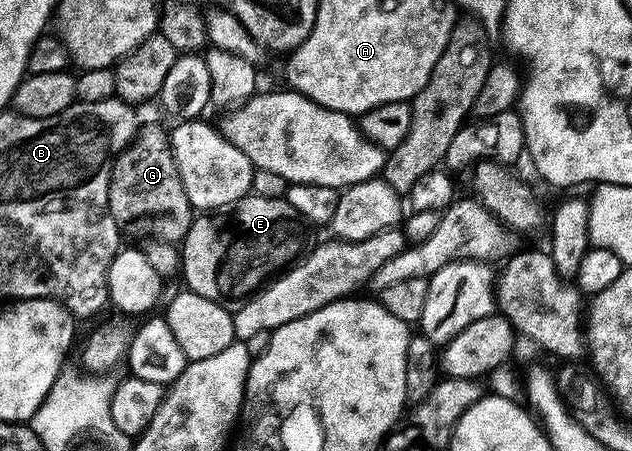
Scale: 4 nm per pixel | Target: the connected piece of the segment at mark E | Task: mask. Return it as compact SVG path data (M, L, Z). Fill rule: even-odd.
M250 194L230 204L227 210L213 215L198 215L179 245L179 268L183 276L185 272L184 287L203 298L211 298L224 308L236 310L246 300L262 292L268 284L284 276L294 264L305 259L311 248L309 231L310 225L285 198L276 200Z

